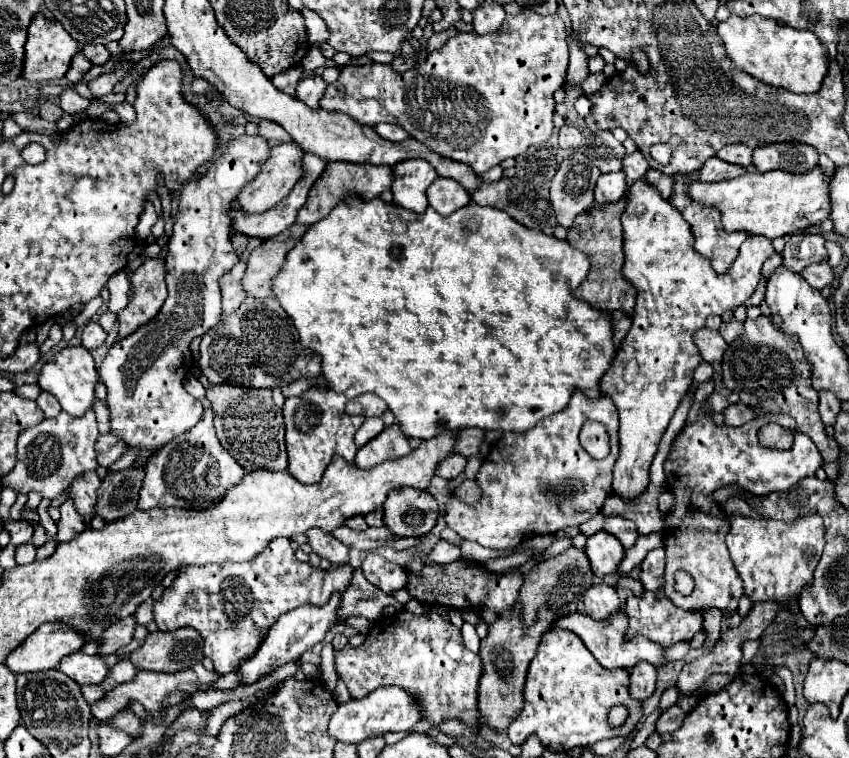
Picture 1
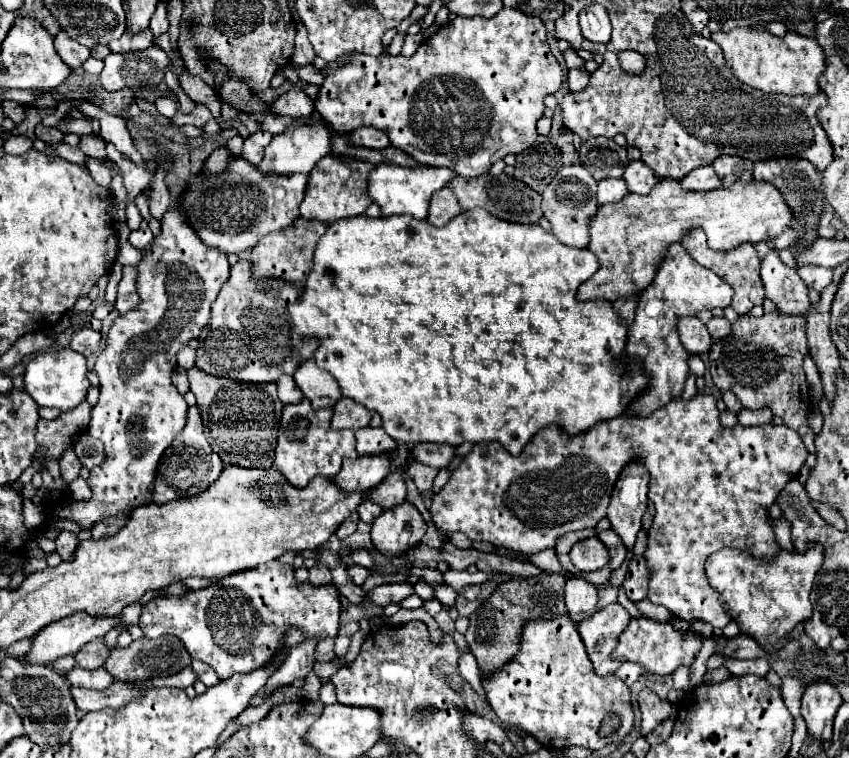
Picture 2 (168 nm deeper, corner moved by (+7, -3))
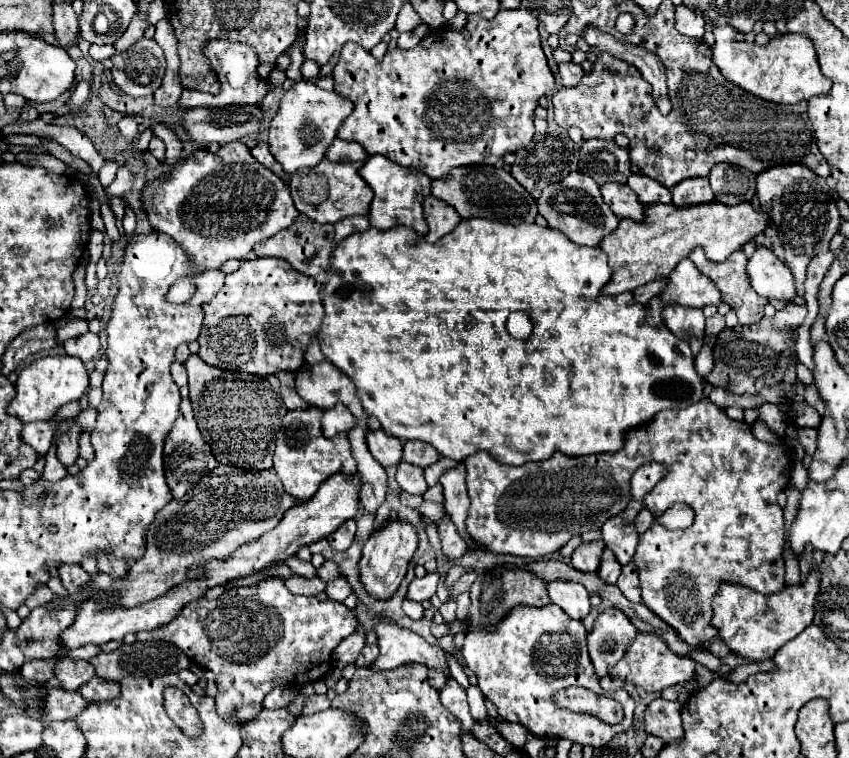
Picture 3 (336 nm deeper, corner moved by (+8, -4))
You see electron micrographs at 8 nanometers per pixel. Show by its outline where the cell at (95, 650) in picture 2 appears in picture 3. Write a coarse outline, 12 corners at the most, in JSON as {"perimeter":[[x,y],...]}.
{"perimeter":[[57,656],[61,688],[77,690],[95,676],[89,660]]}

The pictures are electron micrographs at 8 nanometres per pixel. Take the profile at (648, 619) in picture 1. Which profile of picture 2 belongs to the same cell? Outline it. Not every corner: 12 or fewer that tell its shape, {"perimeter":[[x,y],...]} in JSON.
{"perimeter":[[640,617],[614,659],[672,675],[694,663],[702,639]]}

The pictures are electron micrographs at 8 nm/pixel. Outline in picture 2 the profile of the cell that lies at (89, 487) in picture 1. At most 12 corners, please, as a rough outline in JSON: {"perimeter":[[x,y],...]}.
{"perimeter":[[74,449],[62,453],[60,473],[66,483],[80,475],[82,463]]}

